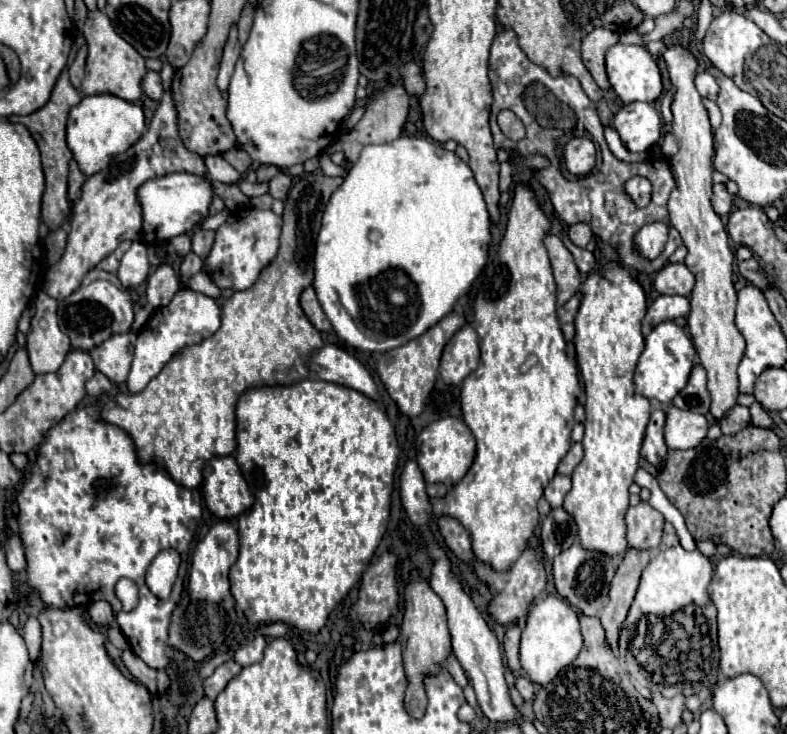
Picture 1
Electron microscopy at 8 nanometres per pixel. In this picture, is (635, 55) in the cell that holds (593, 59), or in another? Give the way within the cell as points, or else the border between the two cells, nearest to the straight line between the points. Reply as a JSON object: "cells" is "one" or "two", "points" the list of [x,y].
{"cells":"two","points":[[610,89],[610,82],[606,73],[605,54],[611,46],[620,42]]}

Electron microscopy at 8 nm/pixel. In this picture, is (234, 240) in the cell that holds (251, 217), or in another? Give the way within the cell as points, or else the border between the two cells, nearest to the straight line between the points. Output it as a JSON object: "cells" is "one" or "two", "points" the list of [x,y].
{"cells":"one","points":[[242,228]]}

